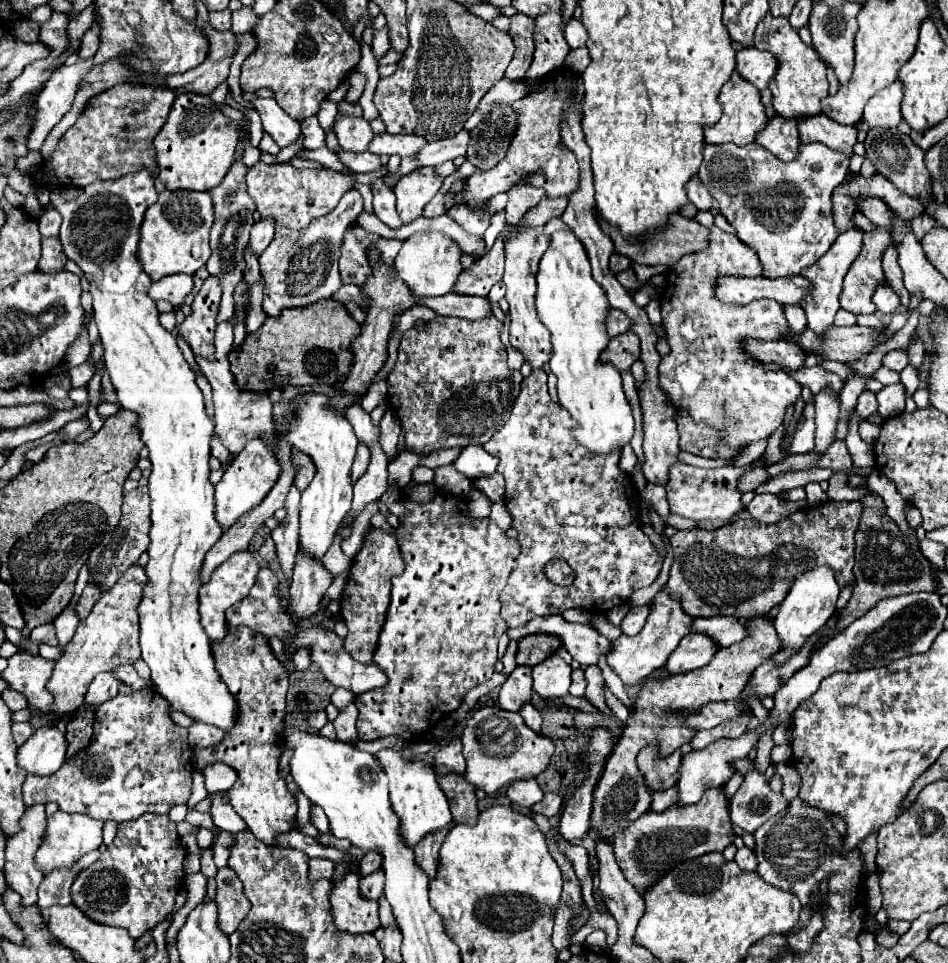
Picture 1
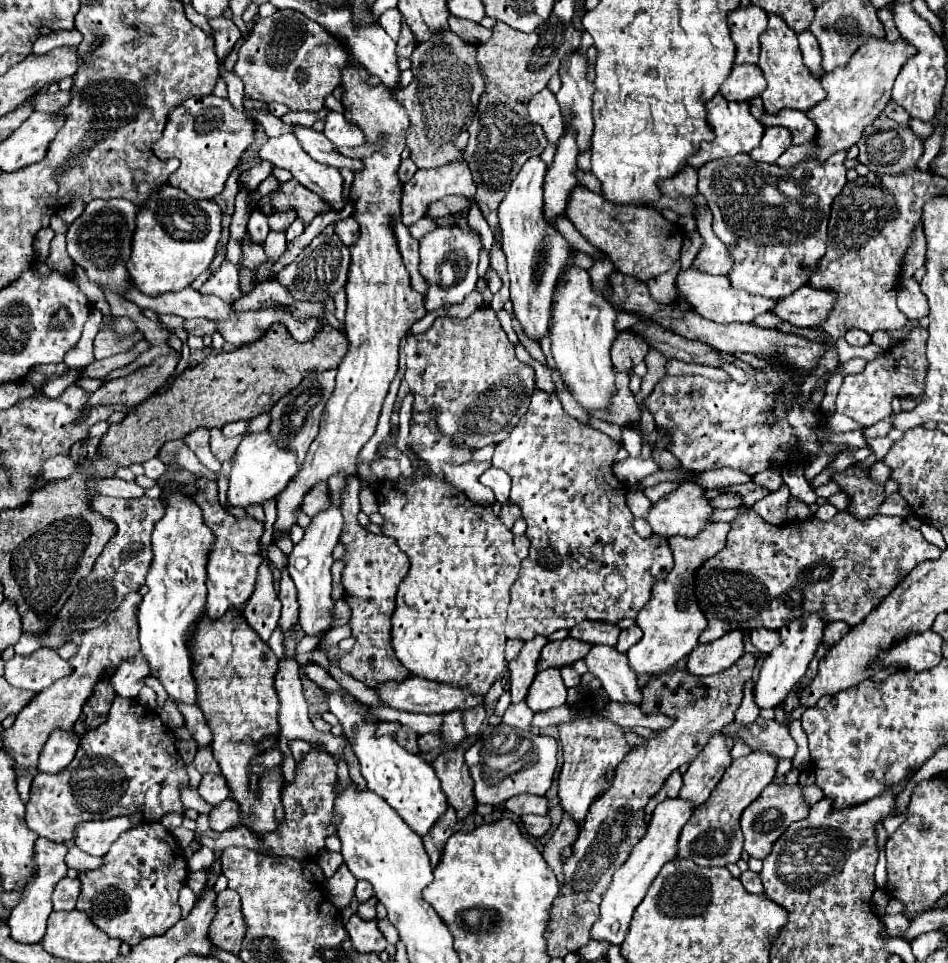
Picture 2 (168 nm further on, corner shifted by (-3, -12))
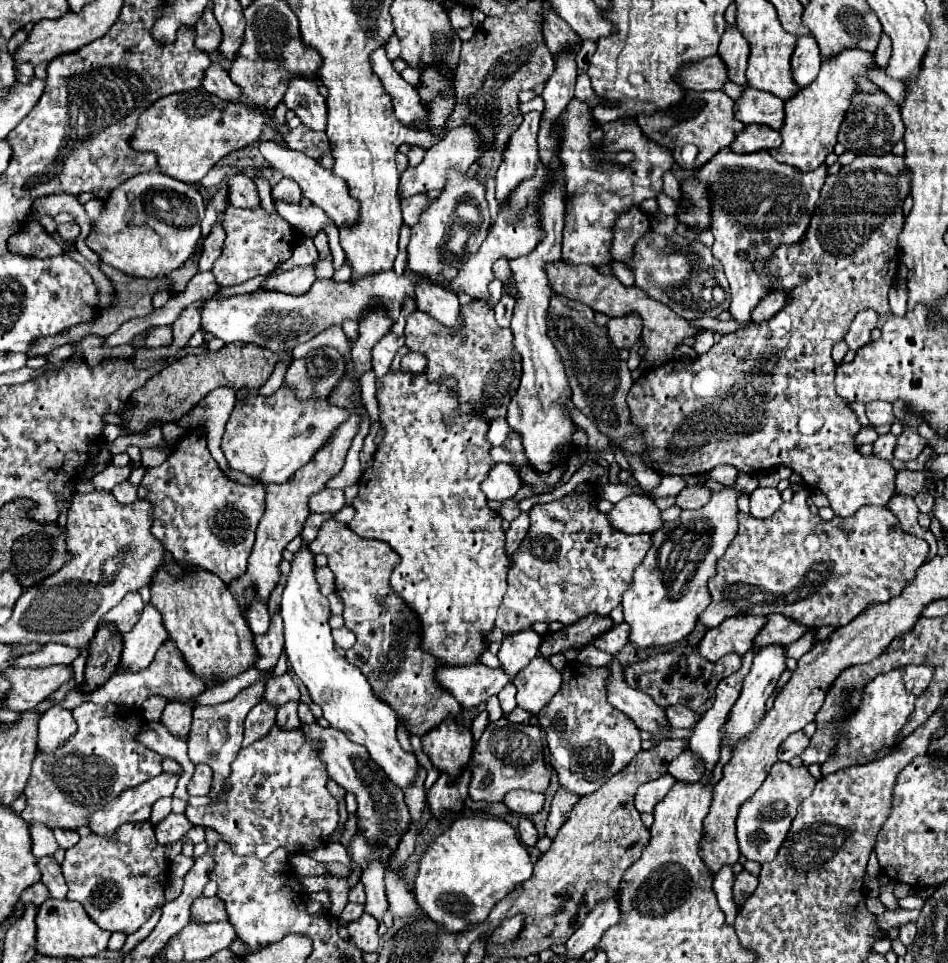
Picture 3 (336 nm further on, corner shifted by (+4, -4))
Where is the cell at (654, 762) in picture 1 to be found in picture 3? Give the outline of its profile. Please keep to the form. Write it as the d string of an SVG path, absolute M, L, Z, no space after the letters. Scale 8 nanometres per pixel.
M665 773L661 779L655 779L655 781L649 781L649 783L643 783L643 787L637 789L637 795L635 795L635 807L639 813L653 813L655 805L667 795L667 791L673 787L675 783L675 777L671 773Z

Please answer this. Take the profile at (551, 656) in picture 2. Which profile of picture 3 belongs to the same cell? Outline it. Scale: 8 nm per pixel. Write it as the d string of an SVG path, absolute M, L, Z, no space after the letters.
M587 615L587 619L579 619L579 623L567 625L557 633L549 633L539 647L539 653L549 659L555 653L565 653L569 649L581 649L587 643L593 643L603 631L611 629L611 625L613 621L609 617Z

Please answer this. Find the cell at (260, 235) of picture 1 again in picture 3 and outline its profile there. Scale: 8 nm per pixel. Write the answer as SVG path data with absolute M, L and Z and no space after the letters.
M283 177L283 179L279 181L279 185L275 185L275 187L273 187L271 195L273 195L273 199L275 199L275 201L299 203L299 199L301 199L301 189L299 189L299 185L297 185L295 181L291 181L291 179Z

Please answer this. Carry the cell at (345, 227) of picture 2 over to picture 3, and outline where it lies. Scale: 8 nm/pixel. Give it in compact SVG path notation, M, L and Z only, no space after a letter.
M275 203L275 207L283 219L287 219L295 229L303 231L307 237L313 237L325 225L333 225L333 219L315 205L309 205L307 209L303 209L301 205Z

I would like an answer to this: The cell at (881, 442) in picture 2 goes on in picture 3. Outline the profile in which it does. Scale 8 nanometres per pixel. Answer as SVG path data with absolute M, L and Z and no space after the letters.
M891 433L879 435L877 441L873 443L873 455L881 457L881 459L891 459L893 449L895 449L895 435L891 435Z

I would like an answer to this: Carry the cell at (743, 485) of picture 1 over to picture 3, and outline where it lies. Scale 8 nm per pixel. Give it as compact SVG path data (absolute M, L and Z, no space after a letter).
M699 485L699 487L685 487L679 495L677 495L677 505L683 509L701 509L709 499L711 499L713 491Z

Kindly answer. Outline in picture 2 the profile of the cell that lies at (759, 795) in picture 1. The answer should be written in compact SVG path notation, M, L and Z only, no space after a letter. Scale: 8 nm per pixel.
M770 783L762 791L762 795L744 809L740 825L742 825L742 833L744 833L744 851L750 857L766 859L766 855L770 855L770 847L786 831L786 827L790 827L790 823L800 821L800 819L804 819L808 815L810 803L806 803L806 799L804 799L802 793L804 793L802 785L786 787L786 785Z

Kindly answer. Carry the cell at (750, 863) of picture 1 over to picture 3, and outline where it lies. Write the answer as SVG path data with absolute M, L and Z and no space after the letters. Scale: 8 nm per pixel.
M741 871L739 875L735 875L735 885L733 885L733 897L737 903L743 903L749 895L753 895L757 889L757 877Z

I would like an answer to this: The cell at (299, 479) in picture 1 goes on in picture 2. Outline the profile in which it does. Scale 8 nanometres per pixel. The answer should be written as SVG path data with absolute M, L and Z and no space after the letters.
M318 483L310 493L306 493L304 503L302 503L302 511L308 517L314 517L326 507L330 507L330 489L326 487L326 483Z

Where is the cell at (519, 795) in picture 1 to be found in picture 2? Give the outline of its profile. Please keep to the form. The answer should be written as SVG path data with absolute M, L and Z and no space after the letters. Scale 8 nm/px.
M514 795L512 799L508 799L504 803L504 807L514 813L514 815L524 815L524 813L534 813L534 815L546 815L548 813L548 805L546 805L546 797L538 797L538 795Z

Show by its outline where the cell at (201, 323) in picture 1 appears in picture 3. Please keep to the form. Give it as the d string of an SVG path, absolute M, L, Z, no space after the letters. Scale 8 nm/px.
M215 221L209 237L205 239L205 249L203 255L199 259L199 271L211 271L213 263L219 259L221 255L221 247L223 247L223 239L225 239L225 231L221 227L219 221Z

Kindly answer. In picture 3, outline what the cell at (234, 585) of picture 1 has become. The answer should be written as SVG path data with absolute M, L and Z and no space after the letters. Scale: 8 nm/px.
M201 429L185 435L163 465L149 469L143 485L149 489L147 499L155 505L151 533L179 559L185 571L205 569L227 585L245 575L255 529L265 511L265 489L263 485L245 487L227 479L211 457Z

